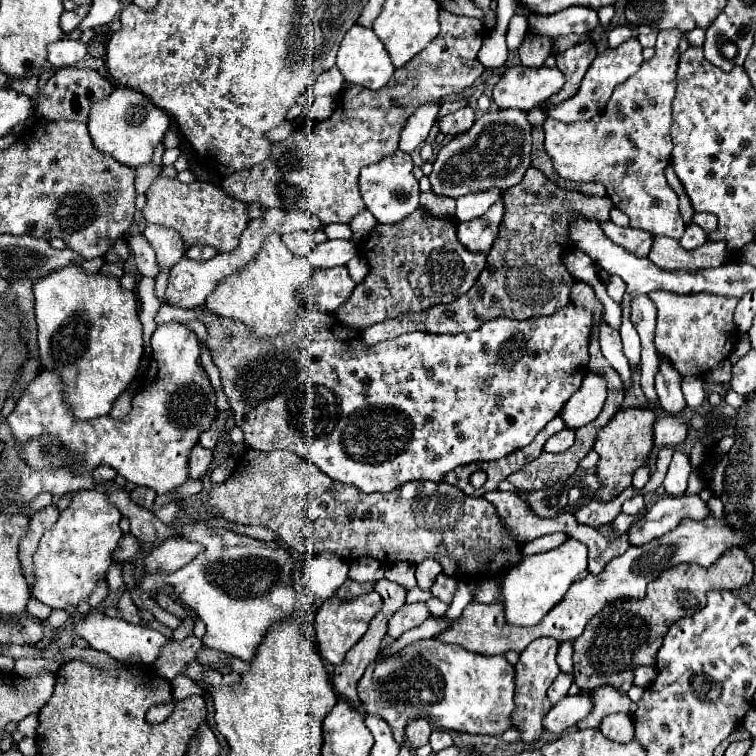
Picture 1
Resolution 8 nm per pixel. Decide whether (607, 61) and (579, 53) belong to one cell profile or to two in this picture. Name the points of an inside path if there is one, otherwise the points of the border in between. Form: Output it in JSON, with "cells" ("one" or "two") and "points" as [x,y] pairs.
{"cells":"two","points":[[544,110],[548,106],[564,102],[564,100],[571,98],[578,92],[580,84],[597,54]]}

